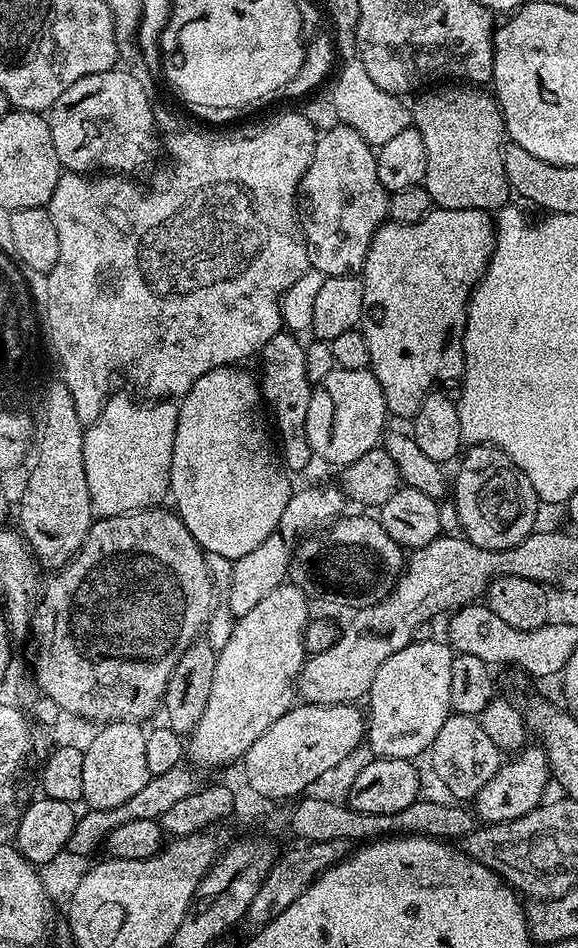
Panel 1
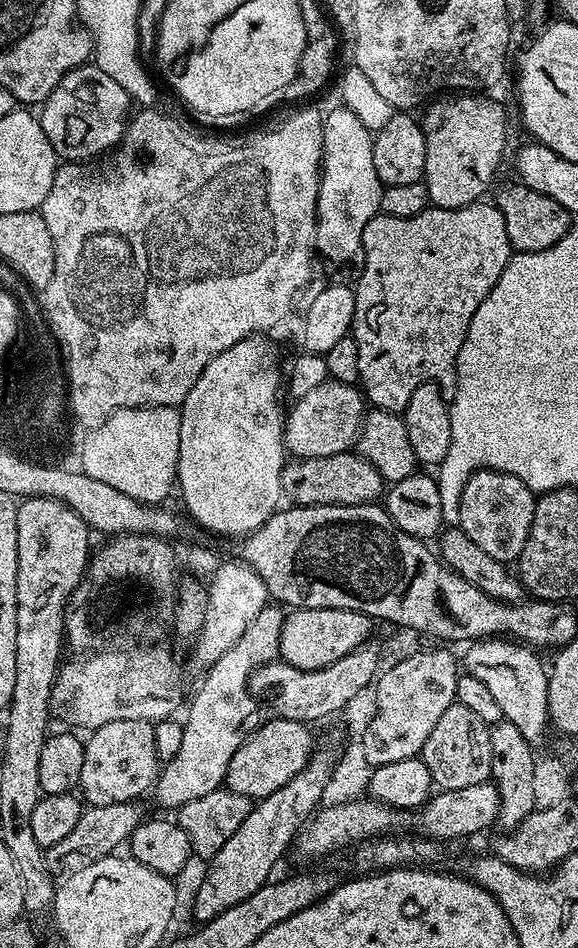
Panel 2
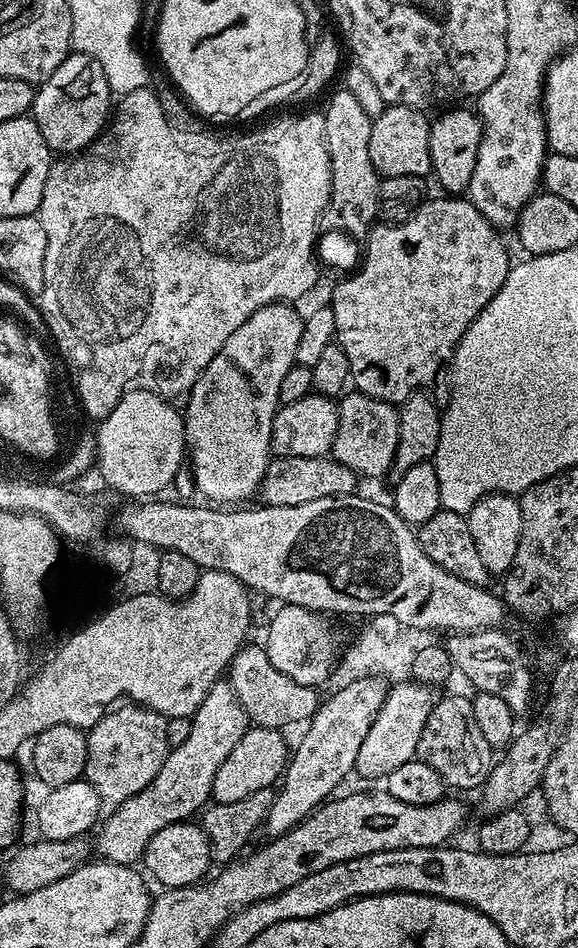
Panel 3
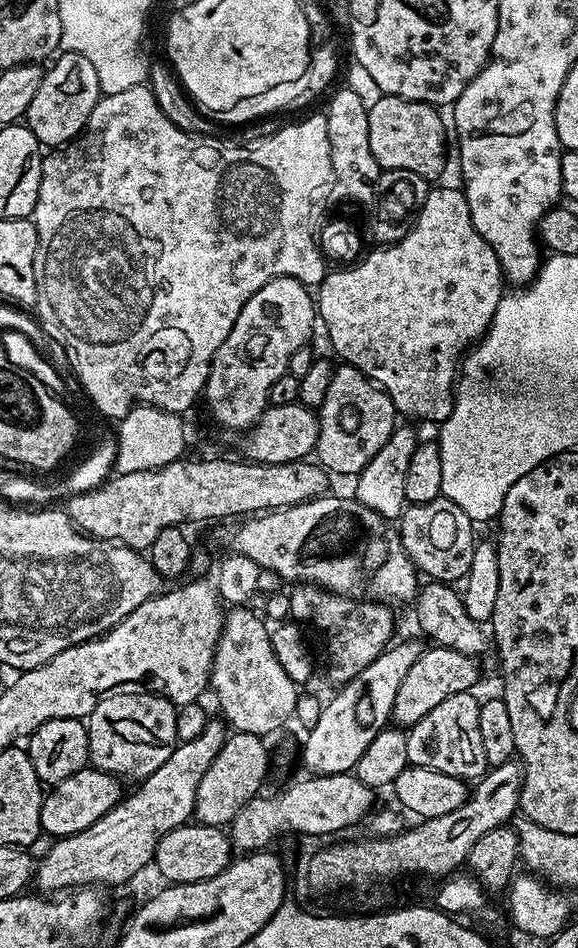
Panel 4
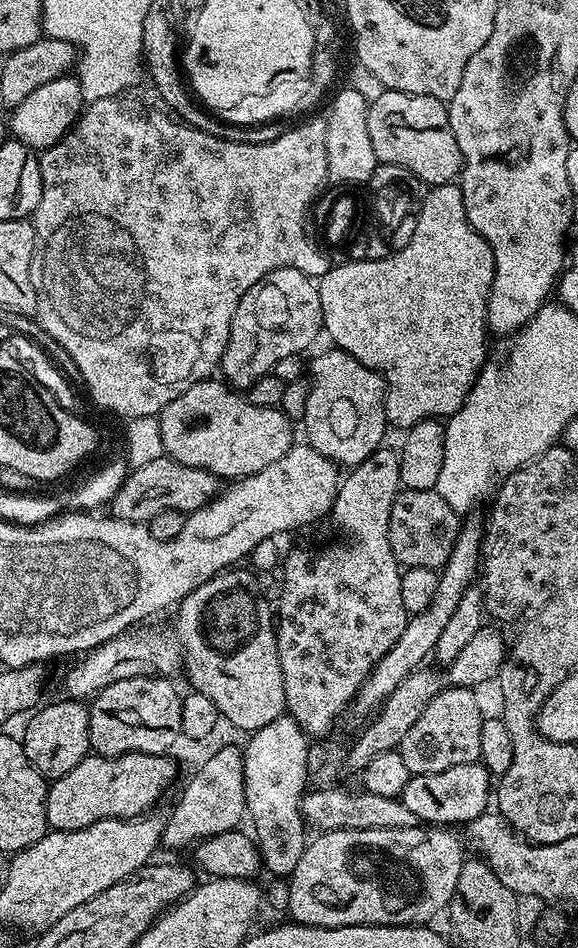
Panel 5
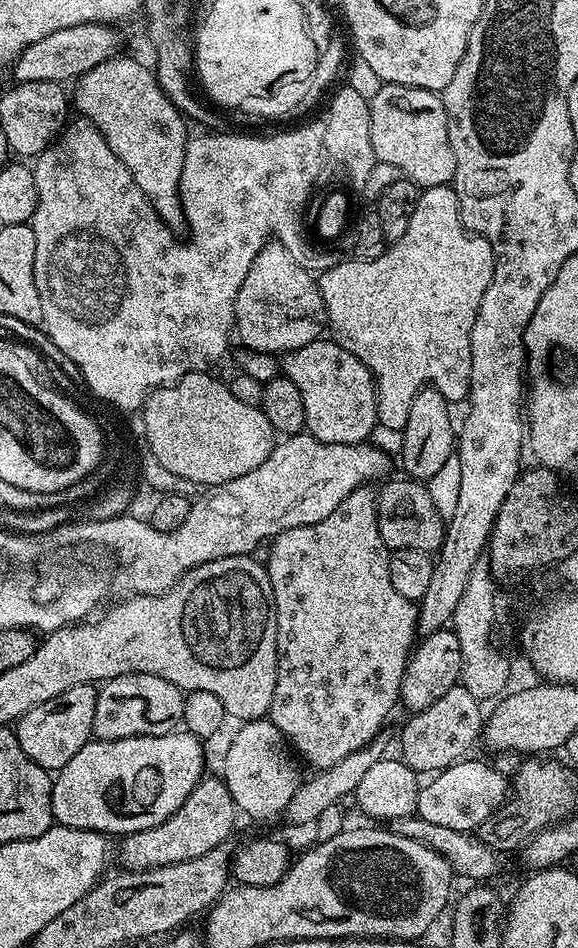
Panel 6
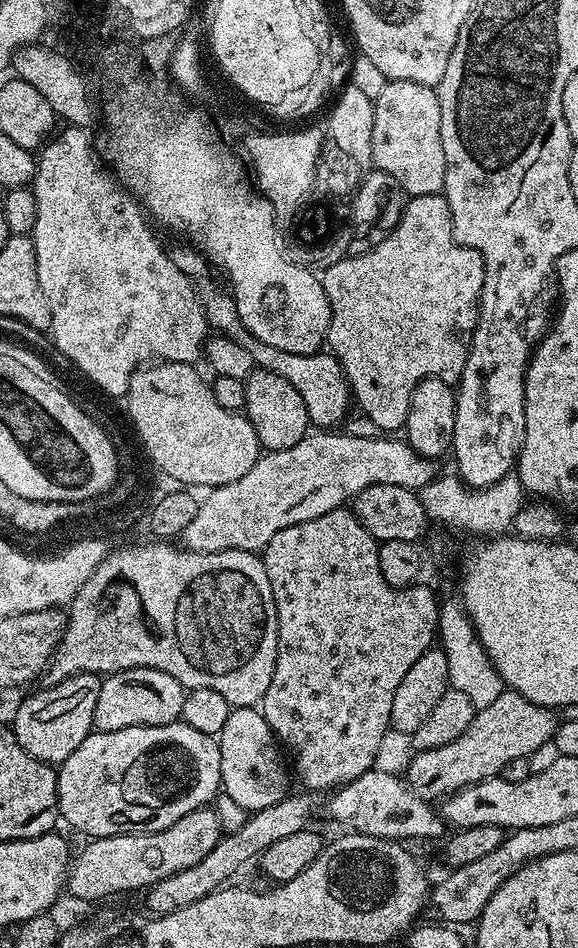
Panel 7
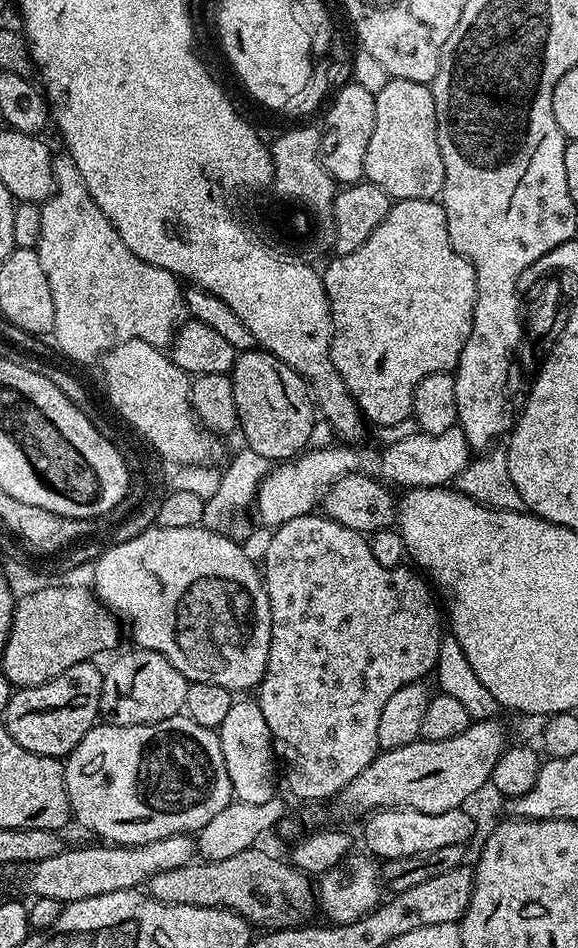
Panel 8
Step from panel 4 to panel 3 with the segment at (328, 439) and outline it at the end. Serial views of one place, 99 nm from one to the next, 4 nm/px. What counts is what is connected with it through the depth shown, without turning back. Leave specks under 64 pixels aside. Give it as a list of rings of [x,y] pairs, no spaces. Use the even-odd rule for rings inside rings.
[[[355,390],[339,397],[338,407],[338,434],[332,443],[331,459],[342,462],[342,466],[350,466],[350,470],[360,478],[391,473],[398,450],[399,411],[385,400],[370,398]]]

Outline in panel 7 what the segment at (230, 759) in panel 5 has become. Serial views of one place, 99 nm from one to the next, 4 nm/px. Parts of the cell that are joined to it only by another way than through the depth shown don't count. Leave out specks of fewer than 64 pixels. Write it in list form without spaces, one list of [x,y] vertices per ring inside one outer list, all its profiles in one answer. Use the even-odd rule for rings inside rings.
[[[209,806],[206,808],[199,808],[190,814],[186,814],[186,818],[178,818],[178,822],[174,822],[174,826],[166,826],[166,830],[158,830],[157,832],[139,832],[138,834],[122,834],[121,836],[97,836],[87,841],[88,845],[81,850],[80,853],[75,853],[74,859],[71,861],[68,869],[68,882],[66,885],[67,895],[72,895],[76,900],[104,900],[107,896],[116,896],[119,892],[136,892],[147,890],[152,885],[162,882],[166,878],[170,878],[174,874],[178,874],[182,870],[190,870],[190,866],[198,866],[198,862],[202,862],[202,858],[206,858],[206,854],[210,854],[210,850],[214,850],[214,846],[219,842],[222,835],[219,814],[215,807]]]

